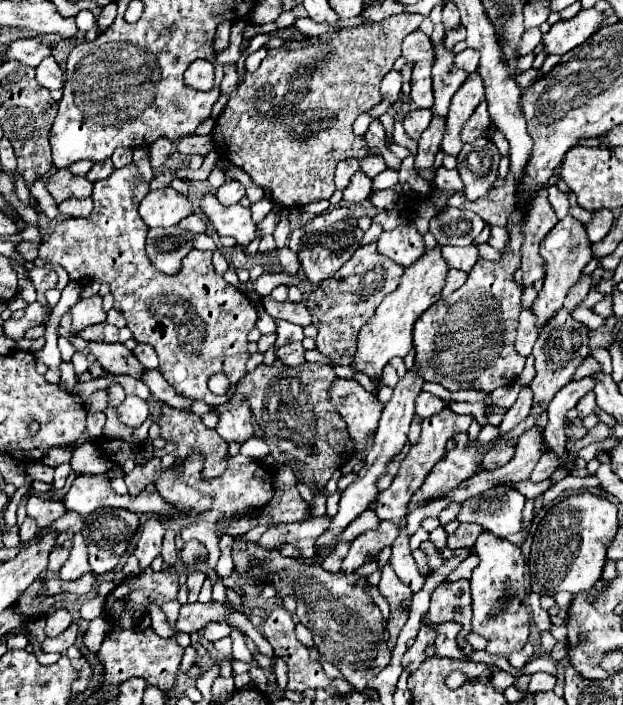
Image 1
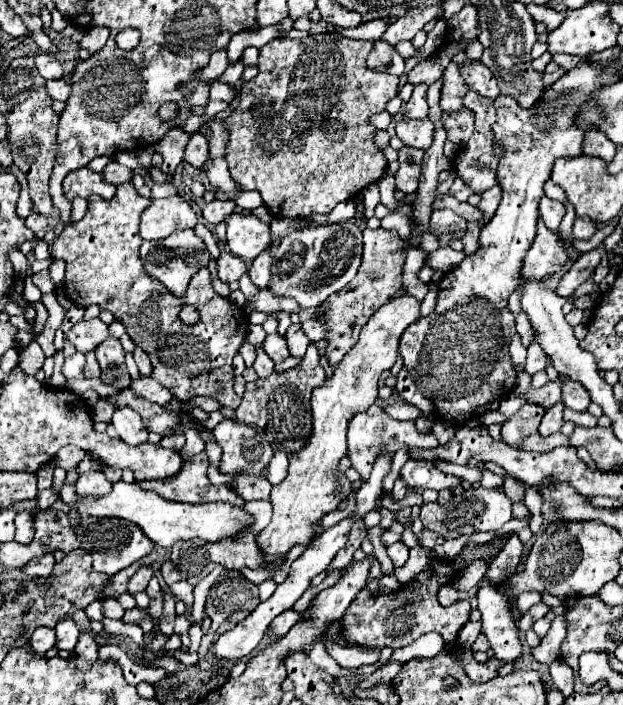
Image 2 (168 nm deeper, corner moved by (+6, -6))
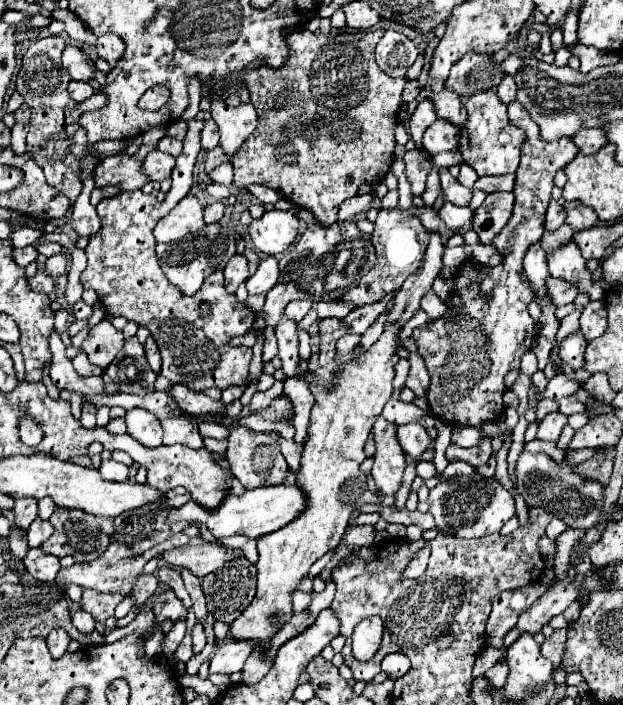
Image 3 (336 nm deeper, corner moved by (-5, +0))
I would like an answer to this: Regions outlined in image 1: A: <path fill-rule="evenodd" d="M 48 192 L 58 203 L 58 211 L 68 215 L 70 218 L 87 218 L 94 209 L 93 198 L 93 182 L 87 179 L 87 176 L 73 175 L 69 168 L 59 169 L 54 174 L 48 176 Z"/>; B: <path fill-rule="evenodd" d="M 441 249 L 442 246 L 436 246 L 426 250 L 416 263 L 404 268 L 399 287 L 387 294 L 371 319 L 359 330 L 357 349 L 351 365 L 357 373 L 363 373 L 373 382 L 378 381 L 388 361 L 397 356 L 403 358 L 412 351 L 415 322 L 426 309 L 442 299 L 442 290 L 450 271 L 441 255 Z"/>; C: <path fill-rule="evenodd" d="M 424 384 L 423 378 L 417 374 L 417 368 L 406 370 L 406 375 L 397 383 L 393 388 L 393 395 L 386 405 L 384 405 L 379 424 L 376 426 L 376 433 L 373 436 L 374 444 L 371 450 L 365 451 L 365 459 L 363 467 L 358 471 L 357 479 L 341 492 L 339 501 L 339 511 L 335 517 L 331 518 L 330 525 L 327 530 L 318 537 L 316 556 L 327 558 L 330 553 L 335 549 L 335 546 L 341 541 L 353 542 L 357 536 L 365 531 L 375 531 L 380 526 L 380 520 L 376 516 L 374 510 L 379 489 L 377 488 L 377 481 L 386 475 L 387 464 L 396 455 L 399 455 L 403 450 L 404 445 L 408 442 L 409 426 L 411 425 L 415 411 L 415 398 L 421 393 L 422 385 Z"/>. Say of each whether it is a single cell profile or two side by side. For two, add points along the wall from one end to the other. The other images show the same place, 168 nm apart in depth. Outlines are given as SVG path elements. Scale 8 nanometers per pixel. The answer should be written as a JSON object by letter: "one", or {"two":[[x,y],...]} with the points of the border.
{"A":{"two":[[90,197],[66,198],[58,204]]},"B":"one","C":{"two":[[373,507],[364,510],[341,533],[340,538],[342,540]]}}

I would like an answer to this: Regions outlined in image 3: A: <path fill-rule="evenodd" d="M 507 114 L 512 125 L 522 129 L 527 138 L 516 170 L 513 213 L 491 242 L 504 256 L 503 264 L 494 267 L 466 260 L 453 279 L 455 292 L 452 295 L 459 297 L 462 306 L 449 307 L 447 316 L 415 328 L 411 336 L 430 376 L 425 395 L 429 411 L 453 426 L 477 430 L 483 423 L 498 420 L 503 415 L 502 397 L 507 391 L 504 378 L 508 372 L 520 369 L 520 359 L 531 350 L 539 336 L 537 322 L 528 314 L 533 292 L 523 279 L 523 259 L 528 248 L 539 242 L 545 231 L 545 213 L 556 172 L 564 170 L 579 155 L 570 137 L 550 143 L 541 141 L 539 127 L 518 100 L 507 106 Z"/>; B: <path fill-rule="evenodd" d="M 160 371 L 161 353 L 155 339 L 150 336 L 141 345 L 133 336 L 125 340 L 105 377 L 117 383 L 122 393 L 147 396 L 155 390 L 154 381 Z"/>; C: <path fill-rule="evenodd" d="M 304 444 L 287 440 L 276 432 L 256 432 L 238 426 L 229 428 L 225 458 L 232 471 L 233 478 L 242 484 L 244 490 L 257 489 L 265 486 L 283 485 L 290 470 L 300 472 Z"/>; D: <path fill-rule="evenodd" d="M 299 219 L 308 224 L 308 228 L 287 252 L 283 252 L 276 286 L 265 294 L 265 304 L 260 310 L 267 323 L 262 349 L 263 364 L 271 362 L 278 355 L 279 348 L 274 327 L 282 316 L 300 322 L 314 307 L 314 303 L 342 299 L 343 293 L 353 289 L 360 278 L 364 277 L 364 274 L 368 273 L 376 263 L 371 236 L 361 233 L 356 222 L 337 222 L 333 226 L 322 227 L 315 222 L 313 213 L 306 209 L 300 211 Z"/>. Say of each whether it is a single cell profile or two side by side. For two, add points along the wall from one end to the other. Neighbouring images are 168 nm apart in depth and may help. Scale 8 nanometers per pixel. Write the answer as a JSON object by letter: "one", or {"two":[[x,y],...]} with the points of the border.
{"A":"one","B":{"two":[[143,345],[149,366],[159,373]]},"C":{"two":[[278,435],[276,443],[279,452],[291,469]]},"D":{"two":[[313,303],[307,299],[292,300],[284,308],[283,315]]}}

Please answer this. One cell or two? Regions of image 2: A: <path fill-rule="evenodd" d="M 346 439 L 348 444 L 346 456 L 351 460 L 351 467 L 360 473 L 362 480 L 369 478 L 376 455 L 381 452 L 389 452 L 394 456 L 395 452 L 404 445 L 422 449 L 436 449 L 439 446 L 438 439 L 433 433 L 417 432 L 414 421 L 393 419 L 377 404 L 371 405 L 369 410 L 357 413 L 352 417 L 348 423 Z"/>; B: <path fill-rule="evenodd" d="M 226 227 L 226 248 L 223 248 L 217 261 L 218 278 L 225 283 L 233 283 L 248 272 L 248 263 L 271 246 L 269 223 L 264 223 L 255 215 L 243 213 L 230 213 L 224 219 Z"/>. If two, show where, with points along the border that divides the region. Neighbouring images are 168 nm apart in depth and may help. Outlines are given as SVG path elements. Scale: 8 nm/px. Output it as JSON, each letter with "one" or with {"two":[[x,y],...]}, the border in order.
{"A":"one","B":{"two":[[225,248],[236,255],[247,263]]}}

